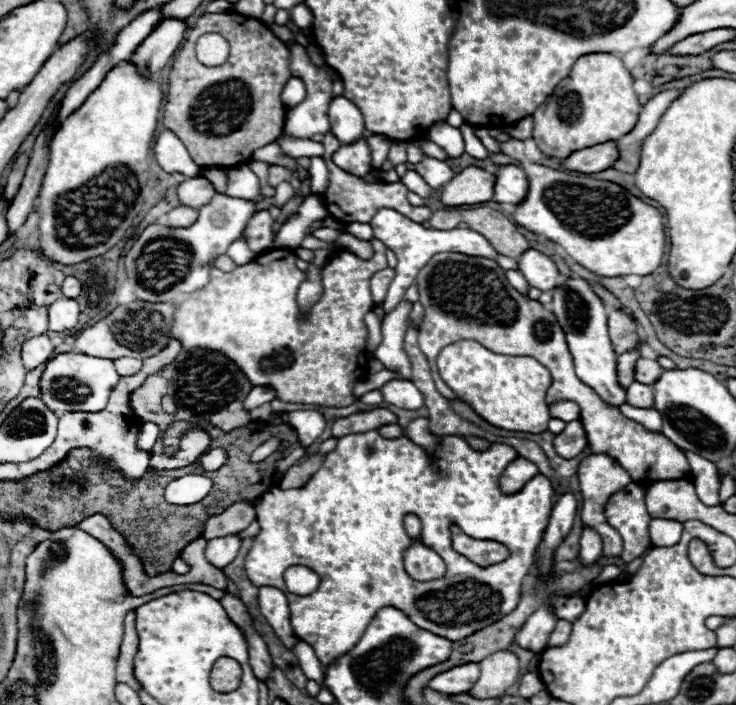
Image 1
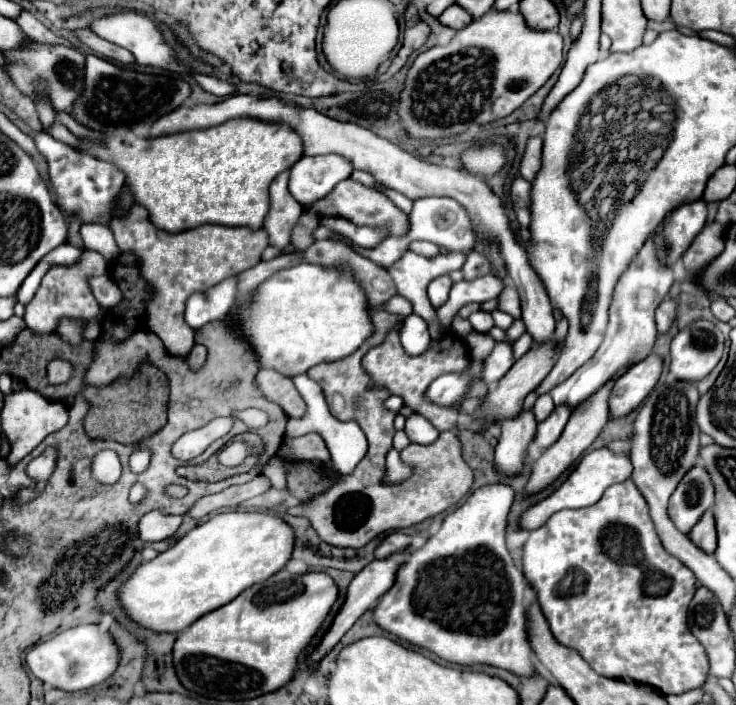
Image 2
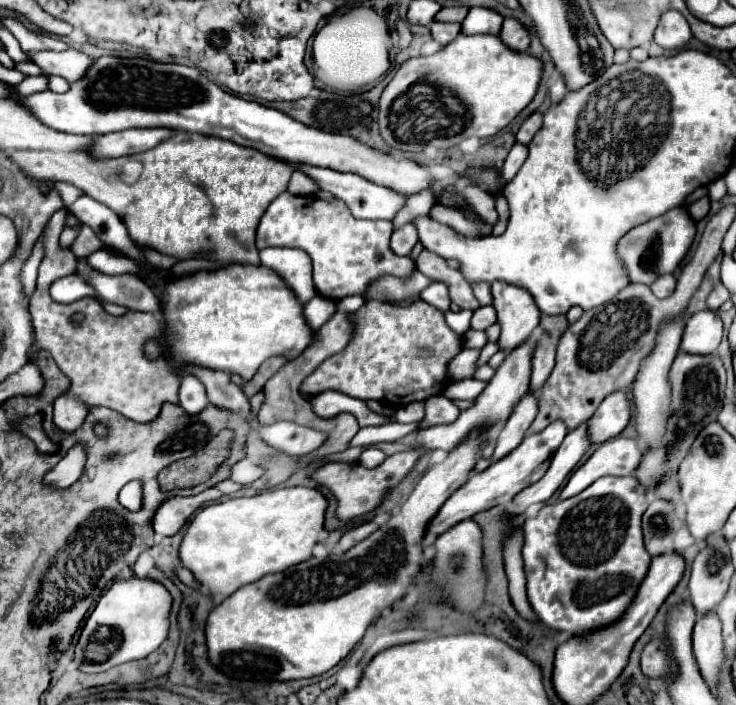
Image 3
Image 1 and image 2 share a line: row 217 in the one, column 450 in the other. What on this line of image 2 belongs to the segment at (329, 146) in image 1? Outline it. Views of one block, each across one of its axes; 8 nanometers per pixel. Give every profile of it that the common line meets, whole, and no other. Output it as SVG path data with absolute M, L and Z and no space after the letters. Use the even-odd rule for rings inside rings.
M398 324L398 328L392 328L386 334L386 340L380 346L374 346L362 358L364 372L374 380L374 384L378 388L386 388L390 394L400 396L408 408L412 408L414 412L428 418L440 432L452 430L458 420L456 408L438 408L438 404L430 404L430 400L426 400L426 388L442 374L466 372L466 368L470 366L470 354L468 354L466 342L462 338L458 338L458 344L456 344L456 338L452 334L446 334L442 338L430 342L430 352L424 352L422 356L406 356L406 352L402 352L402 344L398 340L400 328L402 328L402 324Z

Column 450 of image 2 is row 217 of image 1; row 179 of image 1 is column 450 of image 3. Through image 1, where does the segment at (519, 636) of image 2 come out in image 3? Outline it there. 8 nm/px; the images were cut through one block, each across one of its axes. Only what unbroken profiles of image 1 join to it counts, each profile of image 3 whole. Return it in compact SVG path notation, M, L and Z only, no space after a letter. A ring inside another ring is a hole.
M462 520L456 526L452 526L450 530L446 530L444 534L440 534L438 540L434 542L436 570L434 570L432 578L436 582L440 582L454 596L454 606L458 610L472 612L484 600L486 576L482 572L482 542L480 540L482 540L482 534L480 534L478 524L474 520Z

